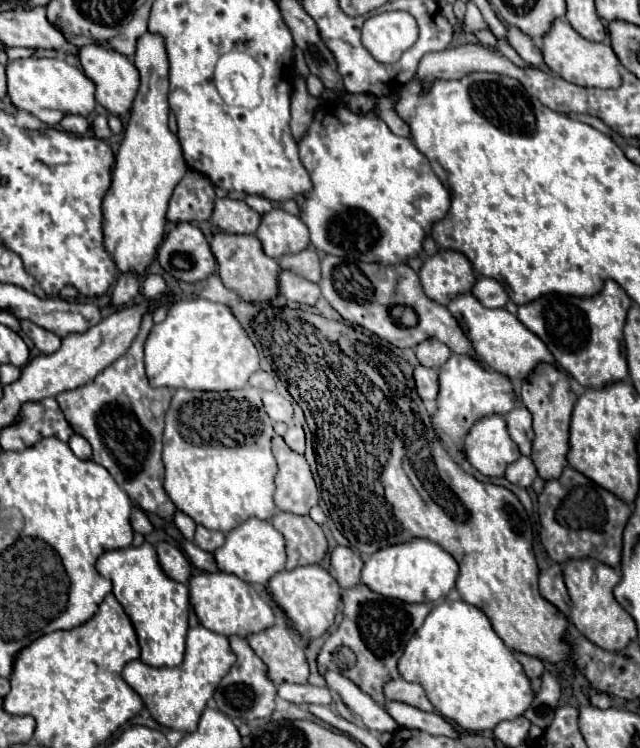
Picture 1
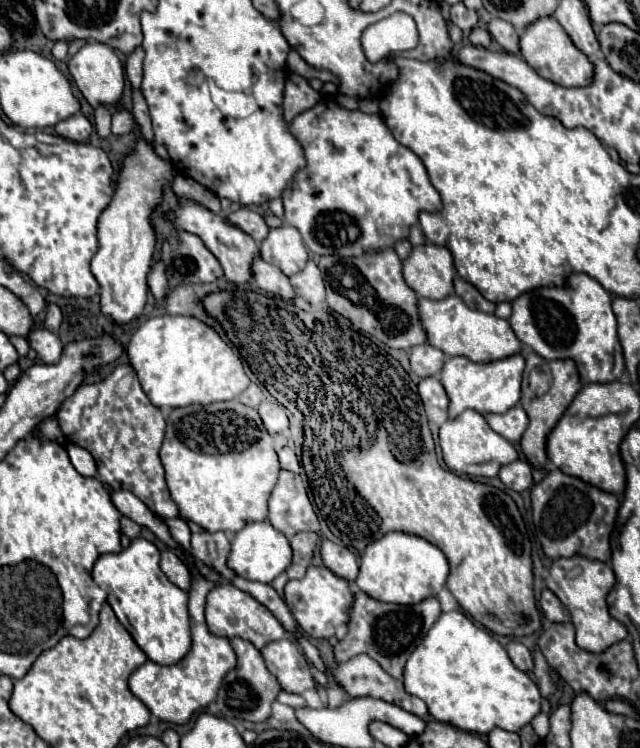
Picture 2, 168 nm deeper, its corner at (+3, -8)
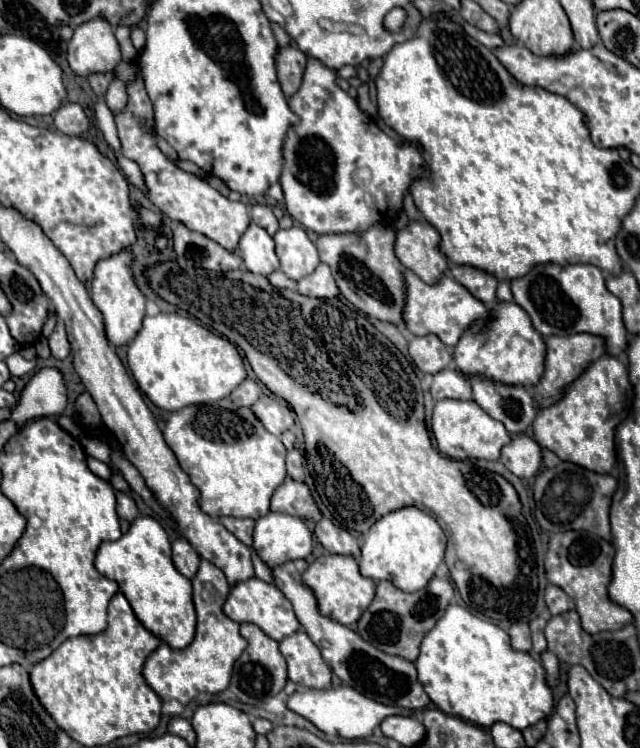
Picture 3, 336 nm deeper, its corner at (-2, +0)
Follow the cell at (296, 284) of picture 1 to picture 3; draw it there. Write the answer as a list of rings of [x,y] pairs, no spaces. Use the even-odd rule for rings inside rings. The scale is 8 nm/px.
[[[253,222],[243,232],[243,238],[239,240],[239,246],[237,246],[237,254],[243,256],[247,270],[253,274],[269,276],[279,268],[273,238]]]

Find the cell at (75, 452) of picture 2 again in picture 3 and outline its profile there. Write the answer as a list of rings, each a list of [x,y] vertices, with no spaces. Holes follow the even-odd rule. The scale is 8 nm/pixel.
[[[87,458],[87,464],[89,464],[89,470],[95,474],[95,476],[99,476],[99,478],[103,478],[103,480],[111,480],[111,468],[109,468],[109,464],[105,464],[105,462],[101,462],[101,460],[95,460],[95,458]]]

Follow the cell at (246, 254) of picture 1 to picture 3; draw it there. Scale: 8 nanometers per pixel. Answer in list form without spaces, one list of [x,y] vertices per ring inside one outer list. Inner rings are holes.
[[[135,68],[135,80],[127,84],[127,106],[115,114],[117,124],[117,136],[121,140],[121,152],[129,160],[133,160],[145,180],[145,196],[161,208],[161,212],[173,220],[183,222],[189,230],[201,232],[207,238],[215,240],[227,250],[235,250],[241,234],[247,230],[251,218],[247,214],[247,208],[243,202],[233,202],[219,194],[213,186],[209,186],[205,180],[197,178],[195,174],[189,174],[181,170],[175,162],[171,162],[157,146],[155,142],[155,118],[153,118],[153,104],[145,92],[143,78],[139,68]]]

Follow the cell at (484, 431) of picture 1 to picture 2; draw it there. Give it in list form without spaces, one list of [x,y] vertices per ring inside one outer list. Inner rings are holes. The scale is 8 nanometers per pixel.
[[[464,410],[456,420],[446,420],[440,426],[440,446],[448,468],[468,476],[492,478],[502,466],[518,460],[516,448],[510,442],[506,442],[506,438],[502,438],[500,434],[494,434],[486,418],[474,410]]]

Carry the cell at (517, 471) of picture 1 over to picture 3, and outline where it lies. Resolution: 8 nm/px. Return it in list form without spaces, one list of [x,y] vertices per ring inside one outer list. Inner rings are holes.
[[[515,434],[501,450],[501,462],[519,478],[533,478],[541,470],[541,446],[527,434]]]

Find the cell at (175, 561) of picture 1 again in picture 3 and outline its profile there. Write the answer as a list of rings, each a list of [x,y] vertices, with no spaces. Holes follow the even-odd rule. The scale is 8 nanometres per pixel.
[[[177,538],[173,542],[173,564],[185,578],[195,576],[199,562],[201,562],[199,554],[193,550],[193,546],[185,538]]]

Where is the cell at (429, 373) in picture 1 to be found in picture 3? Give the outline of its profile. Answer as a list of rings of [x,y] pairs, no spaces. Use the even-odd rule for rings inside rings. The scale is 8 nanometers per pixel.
[[[445,368],[441,372],[437,372],[433,376],[433,384],[431,384],[431,396],[435,400],[443,400],[443,398],[455,398],[455,400],[471,400],[473,398],[473,390],[469,380],[451,368]]]

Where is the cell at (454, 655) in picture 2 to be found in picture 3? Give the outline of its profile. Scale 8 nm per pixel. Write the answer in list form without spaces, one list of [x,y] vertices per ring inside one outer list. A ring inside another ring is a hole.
[[[453,604],[447,608],[445,616],[427,632],[421,642],[421,654],[415,662],[419,682],[425,686],[427,696],[435,702],[439,710],[451,716],[459,716],[471,724],[489,728],[495,722],[505,722],[517,730],[525,730],[527,726],[545,720],[553,712],[553,690],[547,684],[547,672],[541,662],[537,662],[527,652],[519,652],[511,648],[509,634],[499,626],[485,622],[473,616],[469,610]]]

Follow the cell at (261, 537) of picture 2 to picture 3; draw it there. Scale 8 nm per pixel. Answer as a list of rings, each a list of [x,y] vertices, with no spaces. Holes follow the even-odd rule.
[[[269,512],[255,524],[253,546],[267,566],[307,558],[313,550],[313,532],[301,518]]]

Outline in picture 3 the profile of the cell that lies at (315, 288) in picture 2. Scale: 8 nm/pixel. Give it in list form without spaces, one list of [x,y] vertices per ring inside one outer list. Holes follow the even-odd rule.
[[[319,264],[313,274],[299,280],[297,290],[299,290],[299,294],[311,296],[311,298],[335,298],[335,296],[339,296],[339,288],[337,288],[327,264]]]

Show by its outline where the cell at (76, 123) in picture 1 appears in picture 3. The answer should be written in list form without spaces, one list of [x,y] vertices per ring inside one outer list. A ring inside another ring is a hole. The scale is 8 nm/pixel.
[[[65,102],[63,106],[59,106],[53,118],[55,118],[57,130],[67,136],[79,136],[89,128],[89,118],[85,116],[83,108],[73,102]]]

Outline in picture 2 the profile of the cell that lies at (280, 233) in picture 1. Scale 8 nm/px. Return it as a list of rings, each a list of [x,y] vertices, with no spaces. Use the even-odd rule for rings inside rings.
[[[282,224],[280,228],[270,228],[268,236],[260,242],[262,260],[276,264],[286,276],[300,272],[306,266],[308,250],[302,236],[294,226]]]

